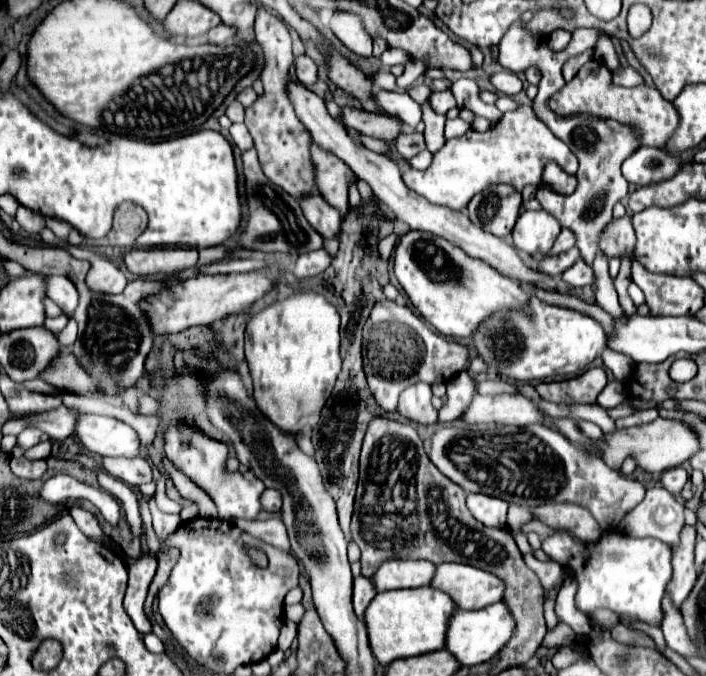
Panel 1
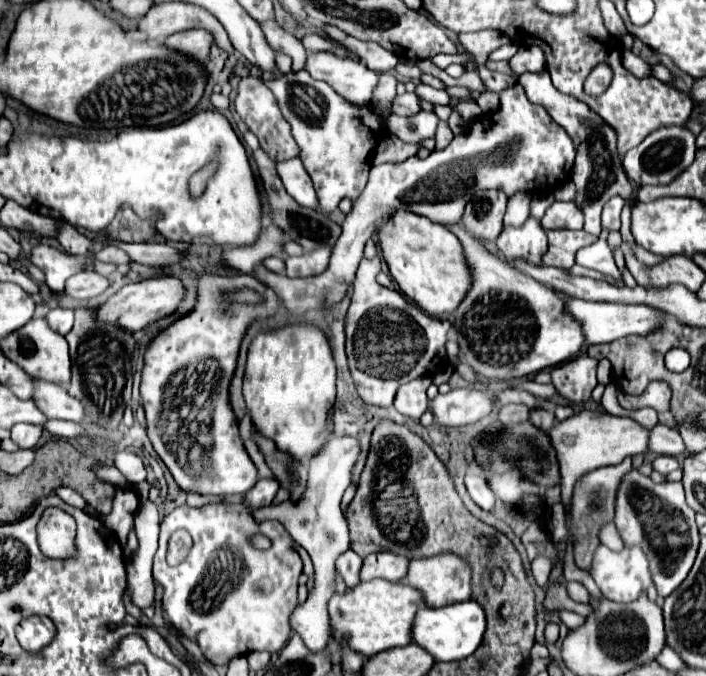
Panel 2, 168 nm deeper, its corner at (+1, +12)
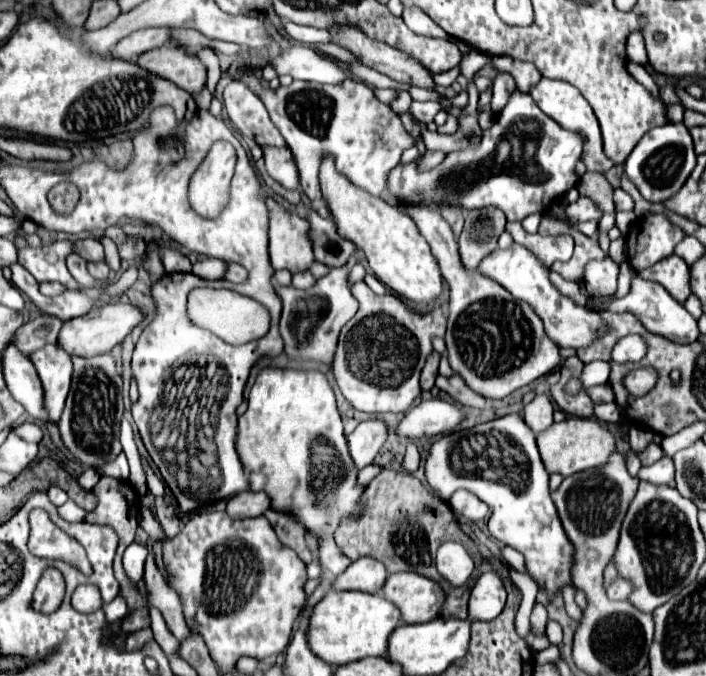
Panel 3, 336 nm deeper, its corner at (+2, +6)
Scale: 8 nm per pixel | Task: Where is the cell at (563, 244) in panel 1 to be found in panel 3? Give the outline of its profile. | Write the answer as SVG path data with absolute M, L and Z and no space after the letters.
M580 196L574 204L570 204L566 208L566 214L570 218L570 226L574 226L576 222L586 222L586 220L600 220L602 218L602 210L598 208L598 204L586 196Z

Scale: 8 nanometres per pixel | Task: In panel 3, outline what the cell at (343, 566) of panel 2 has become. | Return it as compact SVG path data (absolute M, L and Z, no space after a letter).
M262 370L256 384L250 390L248 410L238 418L236 450L244 462L244 470L250 480L250 490L264 490L270 498L270 508L276 512L292 514L304 530L318 534L318 560L332 574L338 576L350 566L350 560L338 550L334 542L334 532L342 520L360 518L364 504L364 486L358 484L358 470L348 454L348 442L344 438L344 426L336 408L334 392L320 372L298 372L298 370Z

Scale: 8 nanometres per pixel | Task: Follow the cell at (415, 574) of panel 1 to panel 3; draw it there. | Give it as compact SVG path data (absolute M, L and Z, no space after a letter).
M360 558L352 562L338 578L334 578L334 590L362 590L368 594L378 594L384 586L388 572L376 558Z

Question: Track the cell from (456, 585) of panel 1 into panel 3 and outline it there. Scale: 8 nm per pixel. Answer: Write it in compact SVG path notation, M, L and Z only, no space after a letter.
M416 572L390 574L382 586L382 596L402 612L404 624L420 624L438 618L444 604L440 586Z

